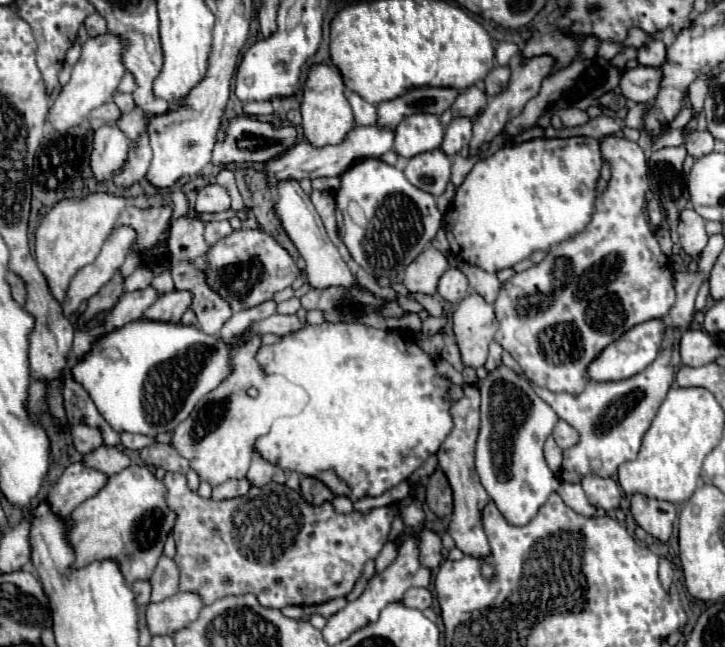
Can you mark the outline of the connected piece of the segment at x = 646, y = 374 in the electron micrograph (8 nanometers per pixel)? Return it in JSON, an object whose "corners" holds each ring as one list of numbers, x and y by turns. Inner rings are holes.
{"corners":[[665,343,659,357,641,373,625,381,589,381,585,391,577,397,569,393,553,393,549,389,533,385,535,393,545,403,549,403,553,411,581,435,575,447,563,451,563,465,559,477,571,483,579,483,589,473,613,477,621,463,635,459,641,447,641,439,651,427,657,409,661,407,673,379,675,371,671,365,671,343]]}

